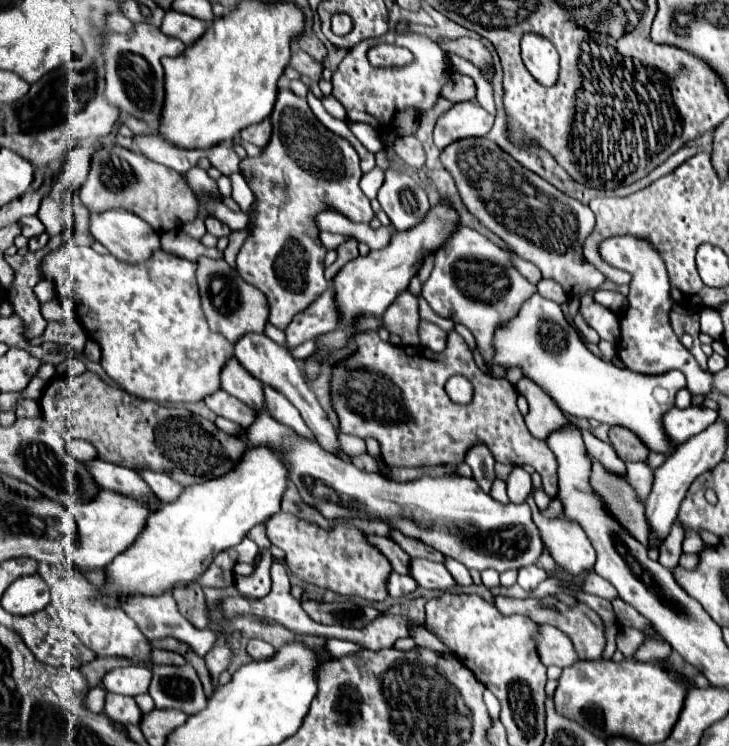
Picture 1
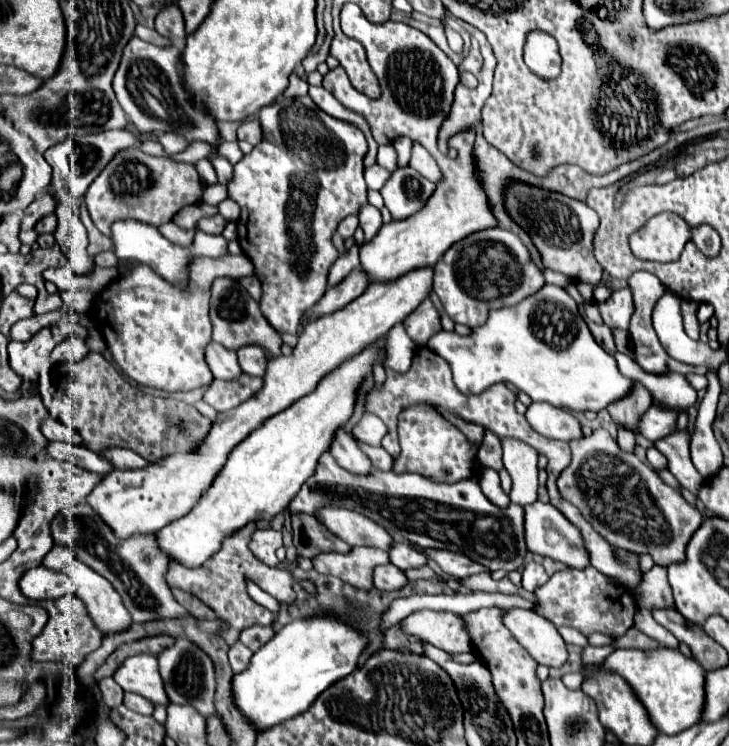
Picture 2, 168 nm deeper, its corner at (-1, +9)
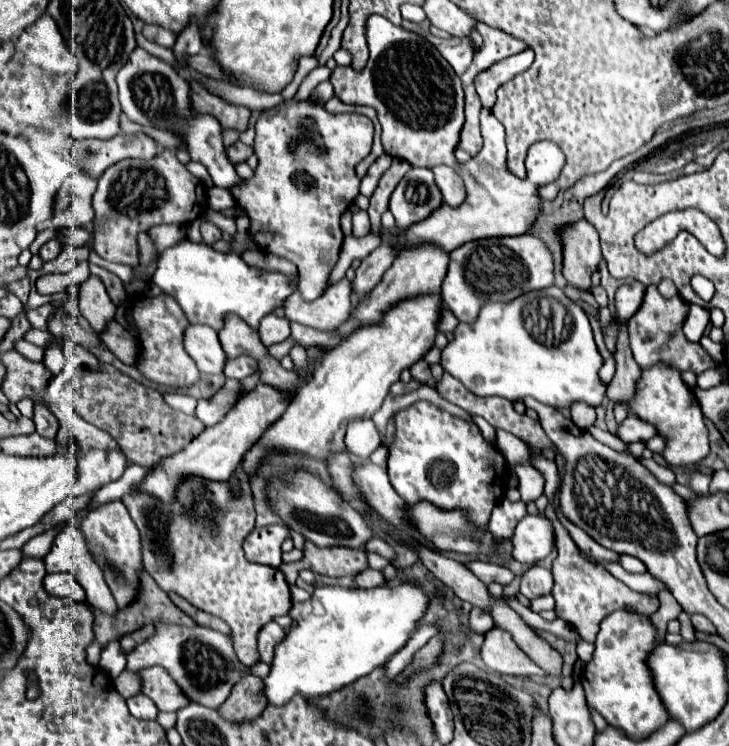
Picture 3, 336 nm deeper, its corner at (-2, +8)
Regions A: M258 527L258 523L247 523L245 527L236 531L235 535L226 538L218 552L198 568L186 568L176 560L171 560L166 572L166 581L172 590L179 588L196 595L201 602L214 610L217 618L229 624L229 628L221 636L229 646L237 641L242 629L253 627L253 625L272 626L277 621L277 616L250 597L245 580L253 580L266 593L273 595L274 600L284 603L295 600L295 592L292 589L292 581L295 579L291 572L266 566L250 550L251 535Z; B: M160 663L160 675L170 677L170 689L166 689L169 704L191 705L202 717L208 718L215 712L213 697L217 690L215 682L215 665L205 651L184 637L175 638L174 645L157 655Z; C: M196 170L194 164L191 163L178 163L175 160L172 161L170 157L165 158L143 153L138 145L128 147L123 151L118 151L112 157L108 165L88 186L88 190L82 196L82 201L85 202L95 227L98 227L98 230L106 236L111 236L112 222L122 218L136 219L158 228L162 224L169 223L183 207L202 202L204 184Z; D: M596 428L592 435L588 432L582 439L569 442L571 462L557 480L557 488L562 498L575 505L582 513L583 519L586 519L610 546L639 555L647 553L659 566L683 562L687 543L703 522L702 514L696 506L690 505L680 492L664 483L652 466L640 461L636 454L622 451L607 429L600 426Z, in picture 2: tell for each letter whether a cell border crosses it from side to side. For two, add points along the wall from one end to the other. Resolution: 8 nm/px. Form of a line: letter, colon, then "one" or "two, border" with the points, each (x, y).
A: one
B: one
C: one
D: one

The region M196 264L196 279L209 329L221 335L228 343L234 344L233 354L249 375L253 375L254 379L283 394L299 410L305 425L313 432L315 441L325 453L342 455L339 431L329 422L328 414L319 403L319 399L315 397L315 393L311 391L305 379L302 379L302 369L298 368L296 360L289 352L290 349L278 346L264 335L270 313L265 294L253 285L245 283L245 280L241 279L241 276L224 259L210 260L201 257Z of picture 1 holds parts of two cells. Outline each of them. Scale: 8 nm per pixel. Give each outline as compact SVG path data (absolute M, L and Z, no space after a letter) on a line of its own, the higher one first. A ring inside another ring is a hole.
M201 257L196 264L196 279L209 329L234 345L237 340L250 333L264 335L270 313L265 294L253 285L245 283L245 280L241 279L241 276L224 259L210 260Z
M250 333L237 340L233 354L241 367L249 372L249 375L253 375L254 379L283 394L299 410L305 425L313 432L315 441L323 448L325 453L340 456L343 449L338 437L339 431L329 422L328 414L319 403L319 399L315 397L315 393L311 391L311 387L308 386L305 379L302 379L302 369L298 368L296 360L291 356L289 350L286 347L278 346L266 335Z

